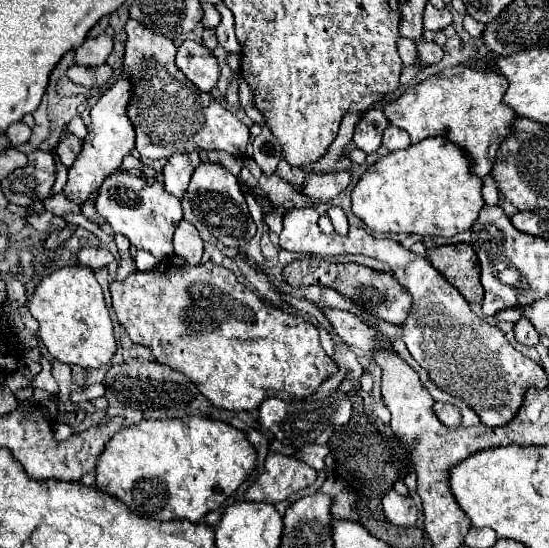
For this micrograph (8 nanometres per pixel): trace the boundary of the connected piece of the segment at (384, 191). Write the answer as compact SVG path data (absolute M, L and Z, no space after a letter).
M427 137L367 167L351 193L353 213L375 233L453 237L471 229L483 209L481 185L483 181L471 175L471 165L457 145L441 137Z

